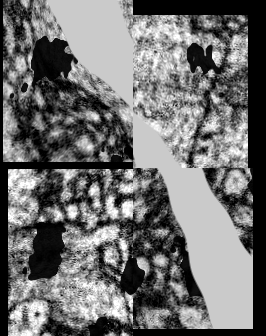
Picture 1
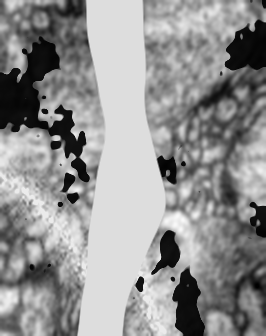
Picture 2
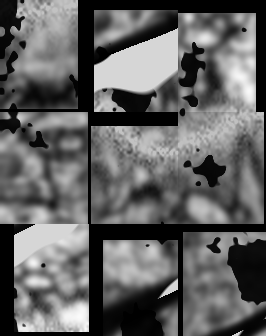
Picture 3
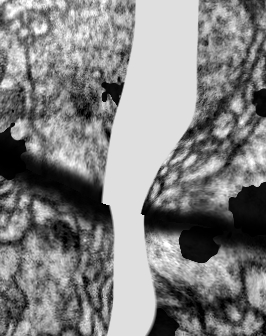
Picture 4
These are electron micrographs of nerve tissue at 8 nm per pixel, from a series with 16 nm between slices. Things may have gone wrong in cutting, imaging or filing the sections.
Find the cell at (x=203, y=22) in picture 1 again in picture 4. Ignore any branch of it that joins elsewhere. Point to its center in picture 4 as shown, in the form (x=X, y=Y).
(x=37, y=26)

